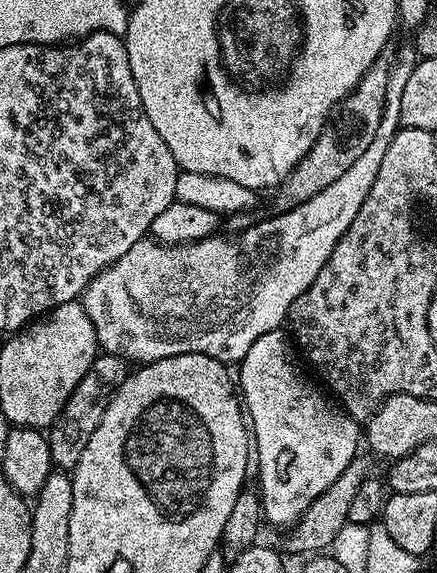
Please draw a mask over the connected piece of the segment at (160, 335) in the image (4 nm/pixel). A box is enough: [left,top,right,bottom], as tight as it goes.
[79,45,418,364]

